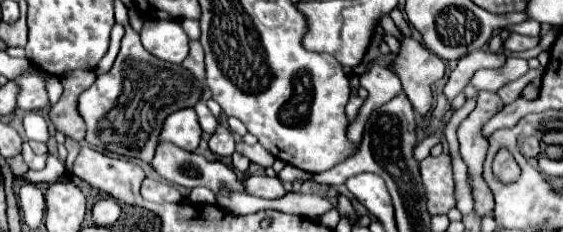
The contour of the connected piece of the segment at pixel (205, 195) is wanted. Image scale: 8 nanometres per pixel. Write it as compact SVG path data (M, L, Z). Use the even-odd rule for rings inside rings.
M195 187L189 195L189 201L191 203L197 203L197 205L215 205L215 197L209 189L203 189L203 187Z

